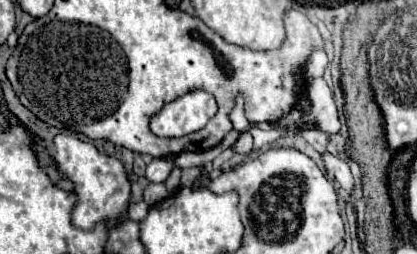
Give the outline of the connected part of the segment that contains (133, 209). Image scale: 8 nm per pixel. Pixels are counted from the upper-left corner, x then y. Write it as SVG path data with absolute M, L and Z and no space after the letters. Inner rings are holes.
M140 201L140 203L130 203L130 209L128 209L128 213L124 215L124 219L132 219L132 221L142 221L146 215L148 215L148 205L144 203L144 201Z

